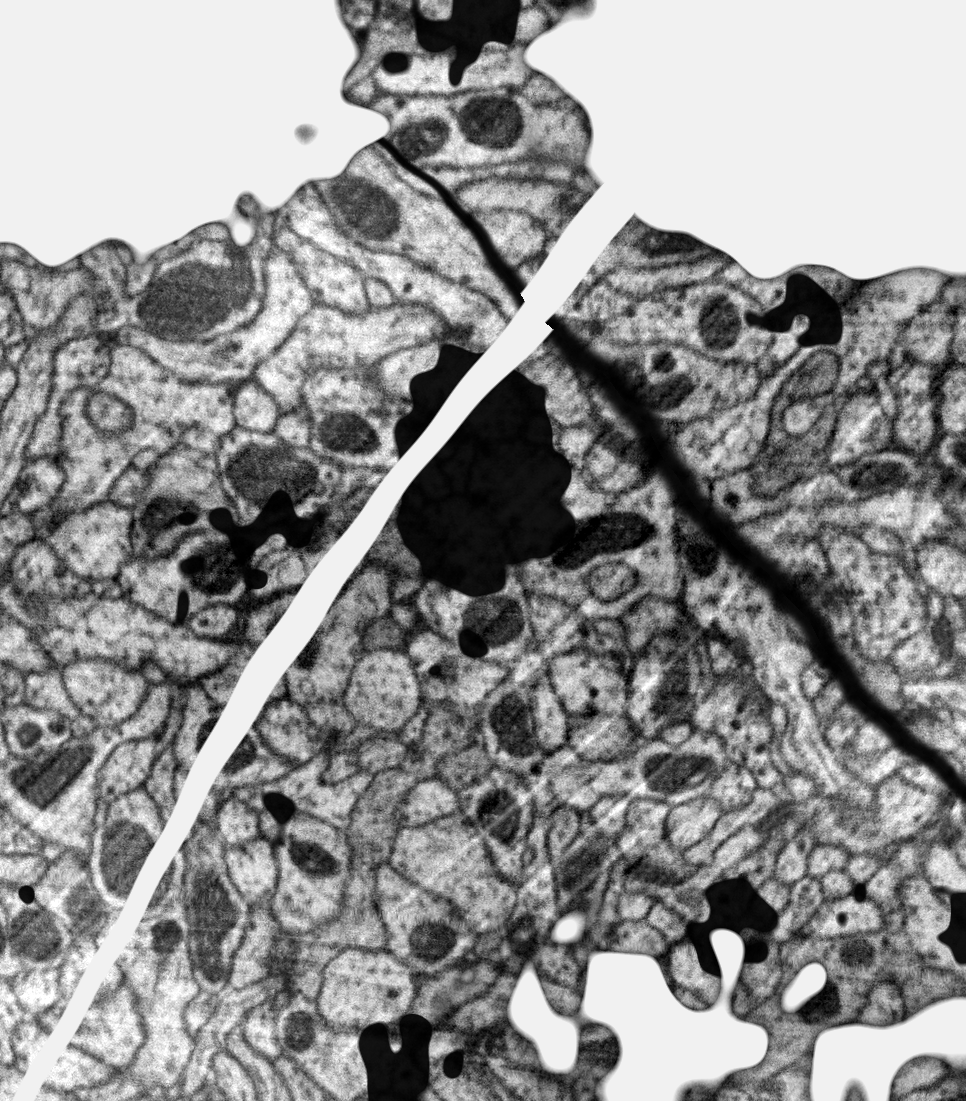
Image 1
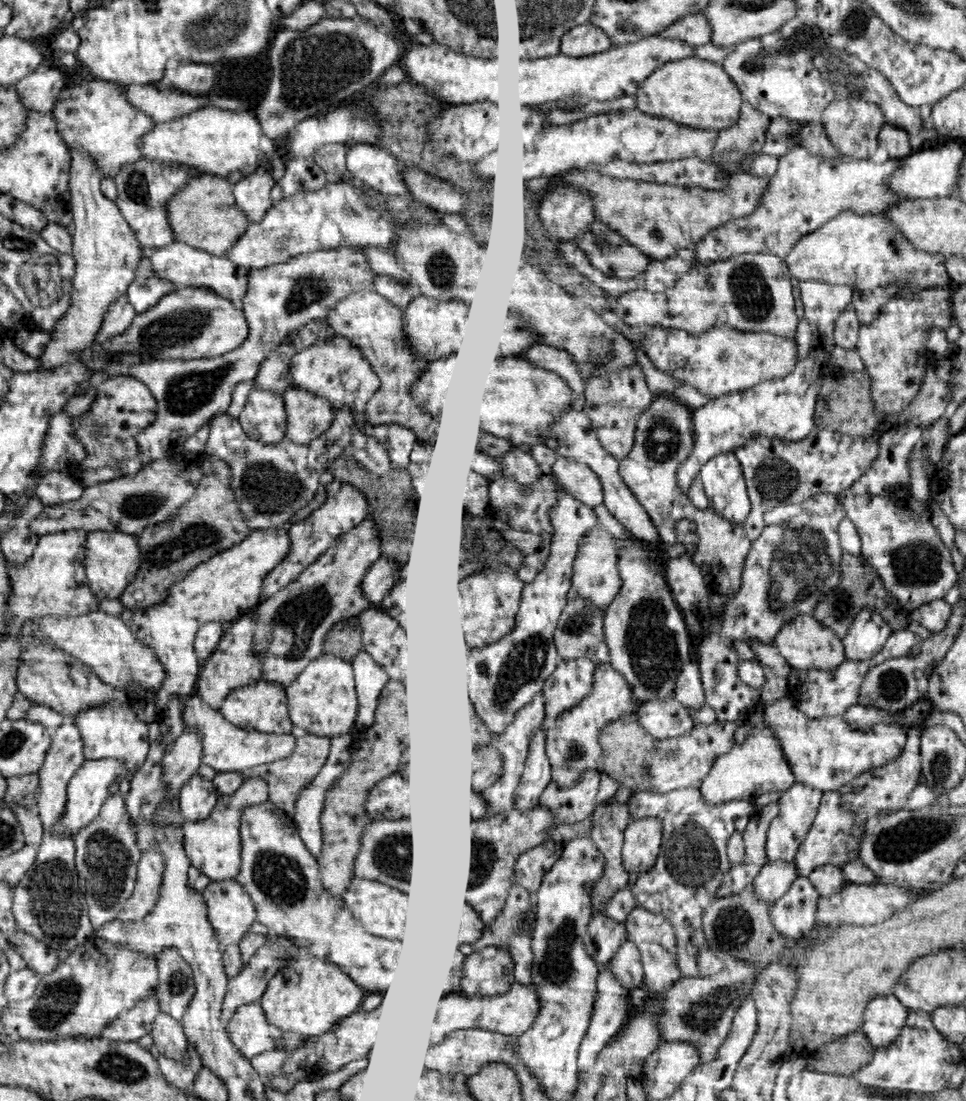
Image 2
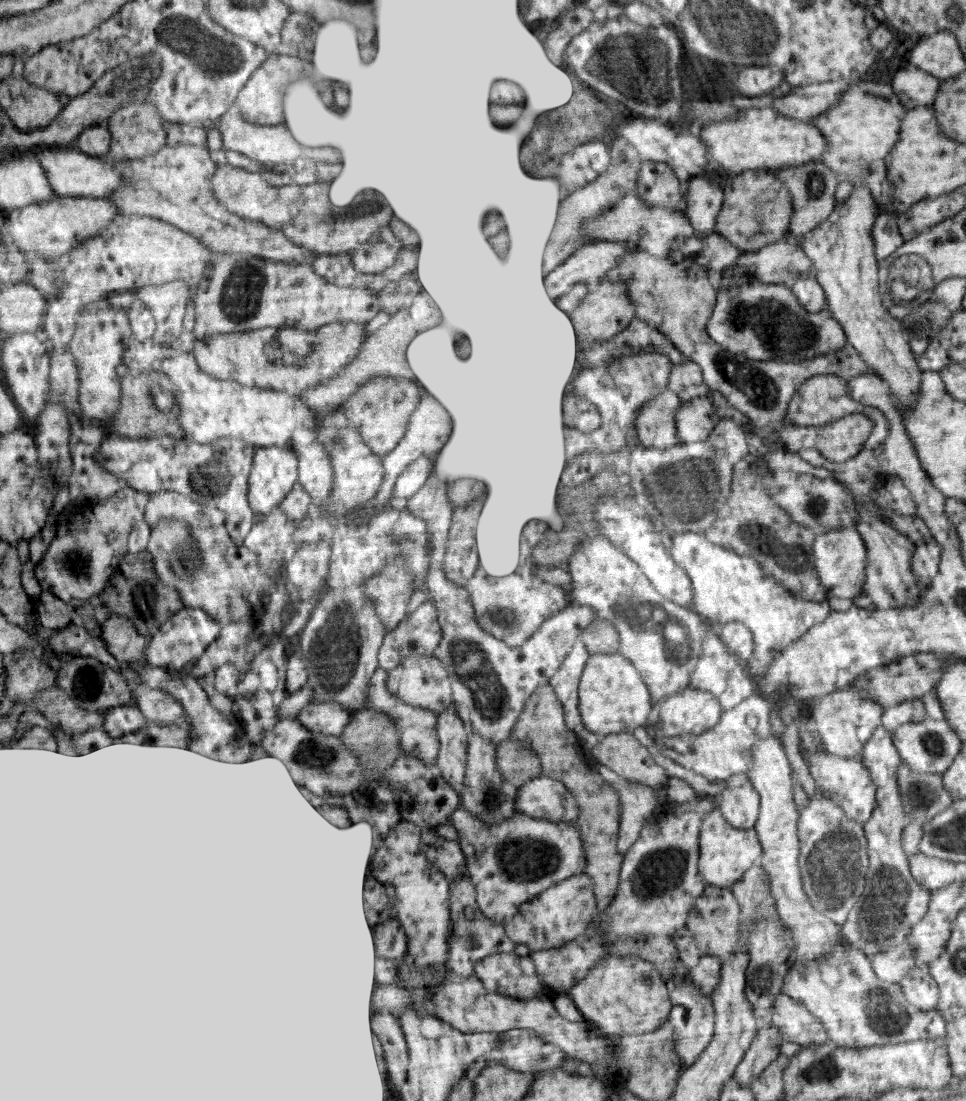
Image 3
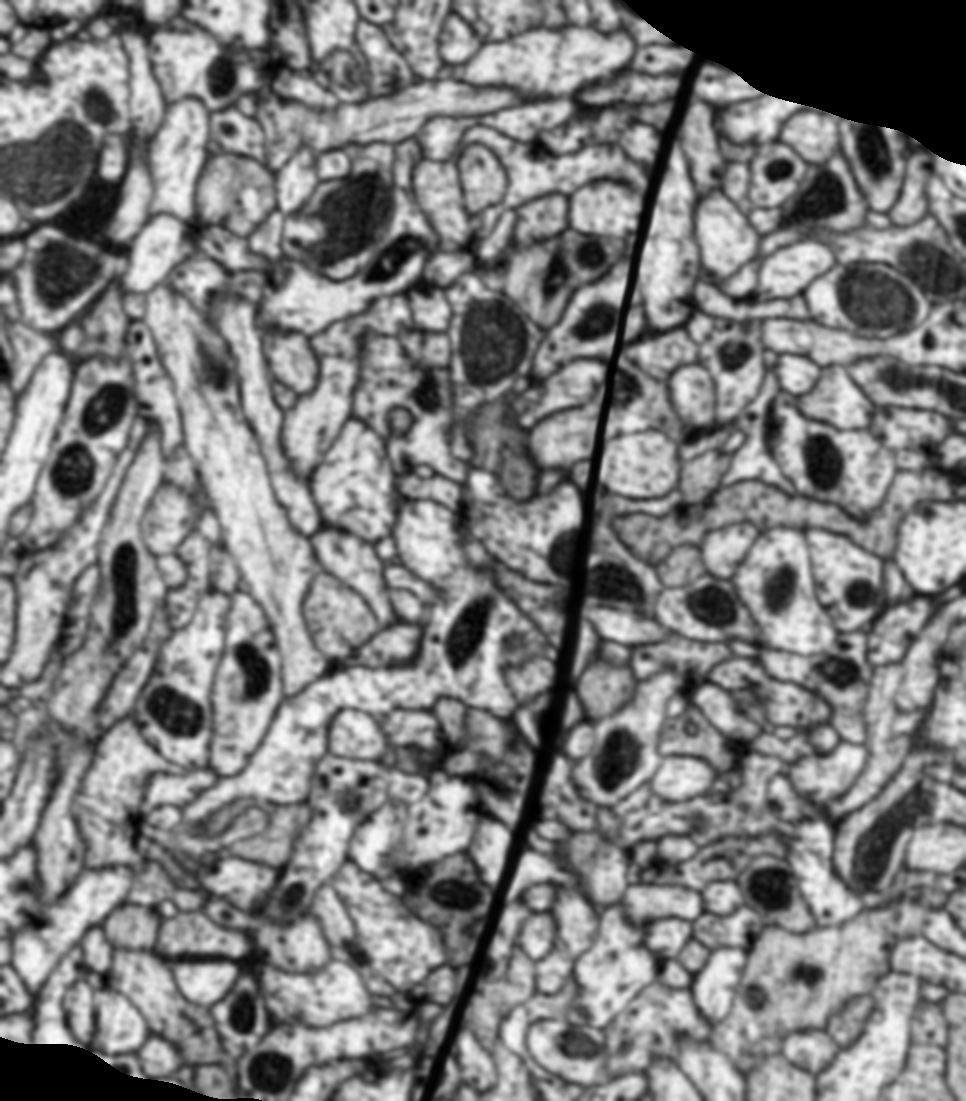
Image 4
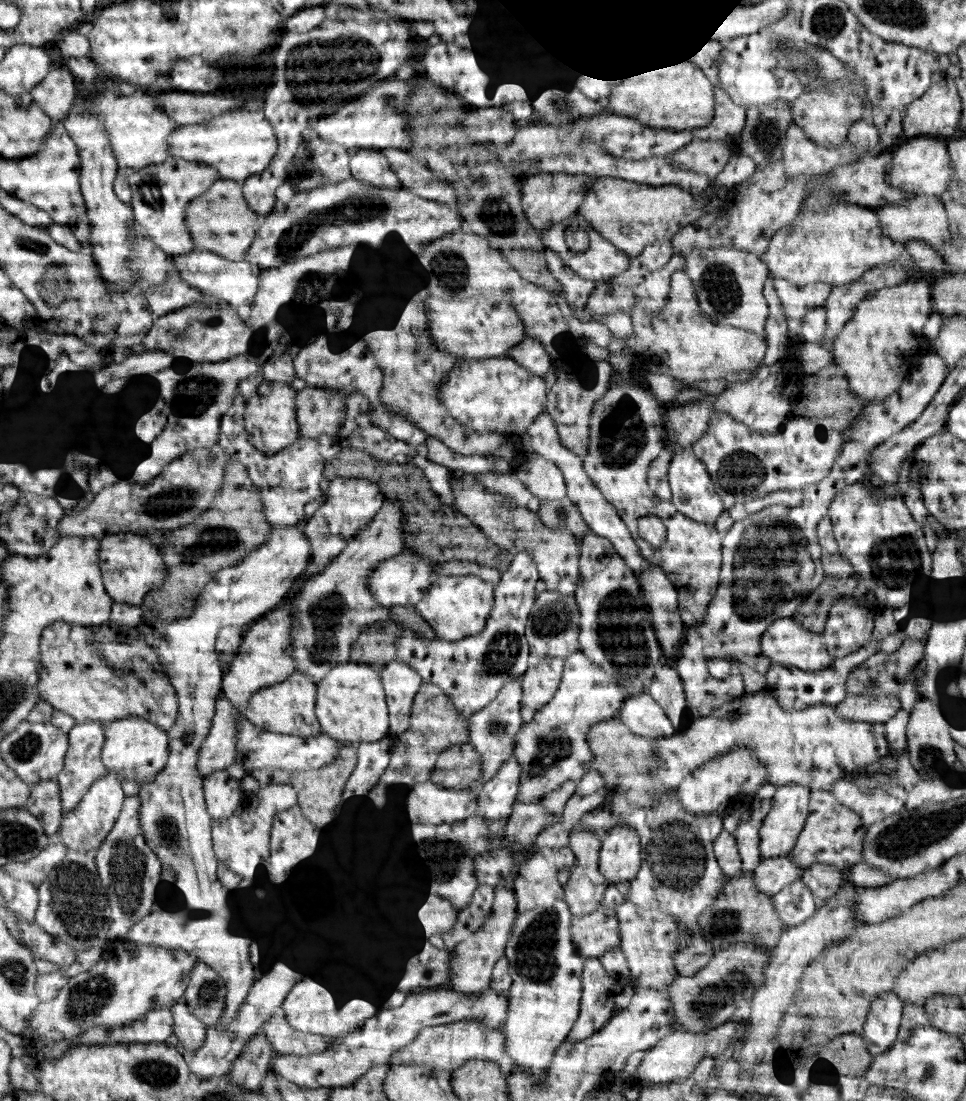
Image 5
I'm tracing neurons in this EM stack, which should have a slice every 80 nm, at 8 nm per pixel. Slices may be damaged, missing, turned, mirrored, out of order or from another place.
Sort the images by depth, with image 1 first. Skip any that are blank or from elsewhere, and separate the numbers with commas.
1, 4, 3, 2, 5

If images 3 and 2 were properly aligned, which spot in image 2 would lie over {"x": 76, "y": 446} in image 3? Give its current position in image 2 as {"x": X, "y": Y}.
{"x": 911, "y": 448}

